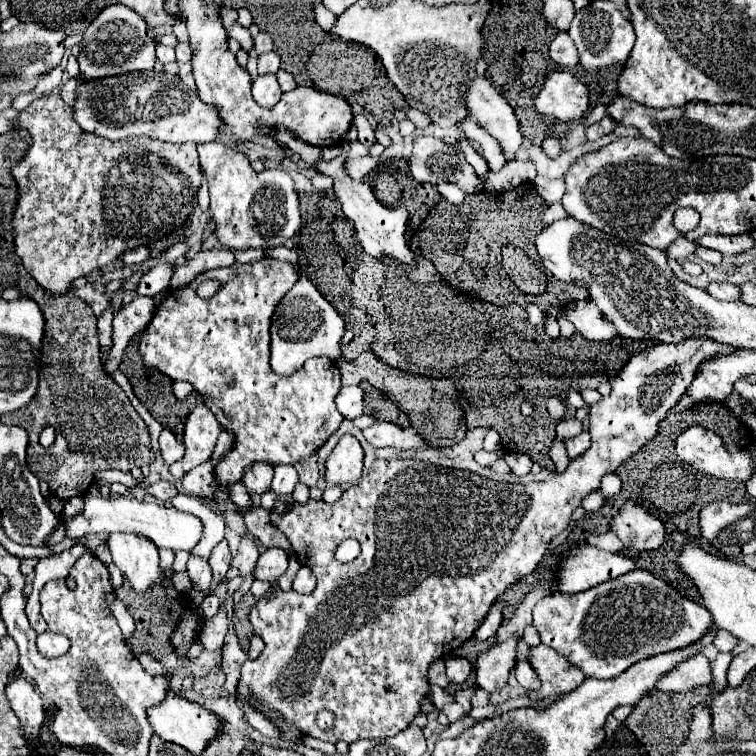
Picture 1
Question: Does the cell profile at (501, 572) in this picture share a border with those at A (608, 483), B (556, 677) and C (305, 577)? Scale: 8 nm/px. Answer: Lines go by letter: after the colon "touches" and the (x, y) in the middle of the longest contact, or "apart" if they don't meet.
A: touches (603, 477)
B: apart
C: touches (315, 582)

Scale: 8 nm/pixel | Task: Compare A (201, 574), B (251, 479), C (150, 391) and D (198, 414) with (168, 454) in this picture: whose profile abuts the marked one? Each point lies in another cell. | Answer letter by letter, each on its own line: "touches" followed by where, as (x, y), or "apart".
A: apart
B: apart
C: touches (173, 434)
D: touches (183, 455)

